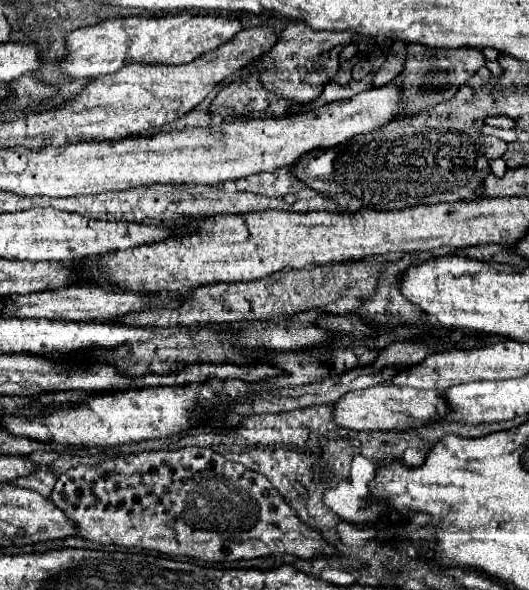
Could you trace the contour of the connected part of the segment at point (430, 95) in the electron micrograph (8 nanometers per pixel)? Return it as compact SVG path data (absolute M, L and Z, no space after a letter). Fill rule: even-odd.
M407 44L407 64L401 72L405 86L403 86L403 112L405 116L411 116L415 112L421 112L425 108L437 106L441 102L447 102L455 96L459 86L467 82L471 74L475 74L481 66L485 66L485 56L477 48L455 48L455 50L433 50L423 48L423 44ZM427 68L437 68L441 72L425 72Z

